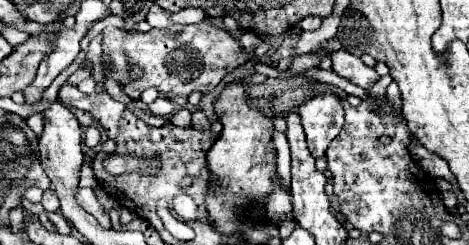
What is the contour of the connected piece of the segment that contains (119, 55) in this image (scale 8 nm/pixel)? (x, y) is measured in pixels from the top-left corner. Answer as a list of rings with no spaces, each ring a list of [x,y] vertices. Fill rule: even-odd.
[[[210,19],[198,25],[174,25],[172,29],[152,29],[150,33],[126,33],[118,27],[108,27],[108,31],[104,31],[102,47],[104,59],[112,57],[114,63],[114,69],[110,71],[104,61],[106,77],[114,77],[116,81],[120,81],[126,95],[138,101],[144,89],[156,87],[166,99],[180,107],[188,103],[192,91],[200,91],[202,95],[210,93],[226,77],[226,73],[250,61],[250,55],[246,55],[240,41],[226,31],[216,29],[210,23]],[[130,61],[140,65],[144,71],[142,77],[136,81],[132,81],[128,75]]]

